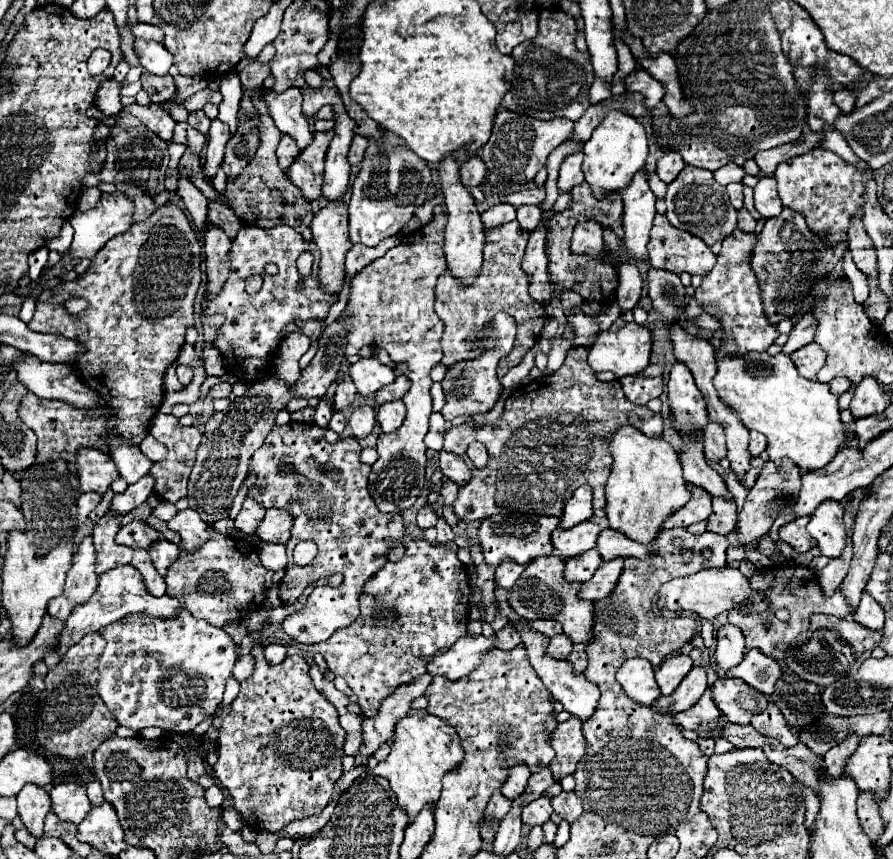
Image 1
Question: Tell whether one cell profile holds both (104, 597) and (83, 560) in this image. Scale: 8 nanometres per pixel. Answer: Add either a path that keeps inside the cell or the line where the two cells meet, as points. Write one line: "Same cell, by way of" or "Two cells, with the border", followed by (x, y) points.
Two cells, with the border (64, 622), (68, 620), (68, 617), (78, 605), (83, 605), (90, 600), (90, 597), (96, 592), (99, 585), (99, 576)

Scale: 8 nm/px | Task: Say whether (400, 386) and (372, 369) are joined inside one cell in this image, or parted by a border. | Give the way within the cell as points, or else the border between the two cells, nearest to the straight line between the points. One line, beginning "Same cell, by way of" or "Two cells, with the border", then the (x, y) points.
Two cells, with the border (373, 396), (377, 392), (379, 392), (380, 389), (386, 387), (386, 385), (393, 383), (396, 380), (397, 372)

